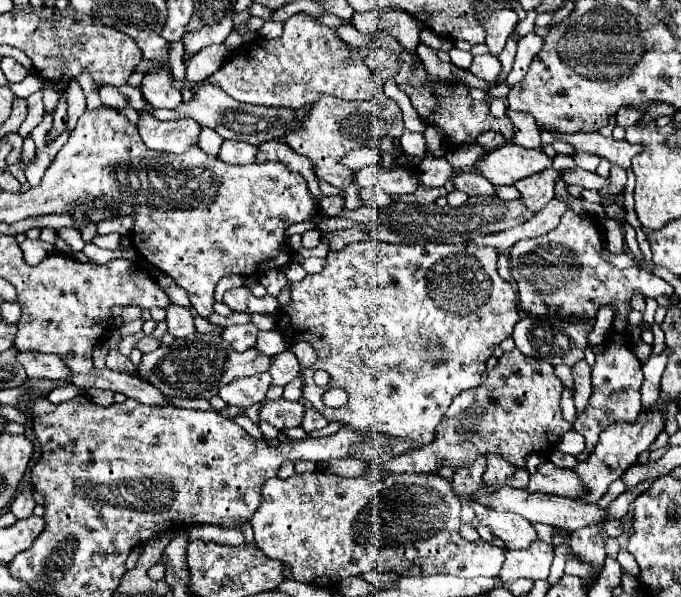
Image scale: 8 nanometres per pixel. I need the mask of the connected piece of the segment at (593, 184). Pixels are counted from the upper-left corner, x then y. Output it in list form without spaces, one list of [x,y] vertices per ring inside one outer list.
[[[569,168],[569,170],[563,170],[561,174],[561,180],[565,180],[567,184],[577,184],[581,188],[589,188],[589,190],[601,190],[603,186],[609,184],[609,178],[601,178],[593,172],[587,172],[583,168]]]

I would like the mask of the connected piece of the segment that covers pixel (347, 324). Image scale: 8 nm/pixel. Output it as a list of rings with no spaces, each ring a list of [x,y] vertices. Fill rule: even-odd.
[[[355,242],[355,244],[347,244],[341,250],[329,250],[327,258],[325,258],[325,266],[319,274],[311,274],[305,276],[301,282],[293,282],[291,284],[291,304],[279,306],[277,314],[275,314],[275,324],[277,330],[285,336],[287,344],[297,344],[297,342],[309,342],[313,346],[313,350],[317,352],[317,360],[313,366],[305,368],[303,374],[303,396],[329,420],[329,422],[339,422],[343,428],[351,428],[359,434],[363,434],[363,442],[359,444],[361,454],[355,454],[353,458],[365,460],[365,462],[385,462],[385,458],[393,458],[403,454],[409,448],[421,448],[427,442],[431,442],[431,438],[435,436],[435,428],[441,422],[443,414],[447,412],[451,400],[467,388],[477,388],[485,382],[487,378],[487,360],[493,356],[493,348],[499,346],[505,338],[511,336],[511,326],[515,326],[515,322],[521,318],[519,314],[519,300],[515,296],[515,290],[509,286],[509,282],[505,282],[499,274],[497,274],[497,250],[487,248],[487,246],[475,246],[475,244],[385,244],[385,242]],[[315,370],[325,370],[331,380],[329,386],[331,388],[343,388],[349,394],[349,402],[343,408],[327,408],[323,404],[323,400],[319,400],[319,386],[315,386],[313,382],[313,372]],[[379,434],[385,434],[389,438],[385,454],[363,454],[363,444],[367,442],[367,438],[377,438]]]

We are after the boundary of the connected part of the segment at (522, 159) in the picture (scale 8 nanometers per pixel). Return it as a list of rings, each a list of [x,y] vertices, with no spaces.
[[[505,144],[479,160],[477,170],[493,184],[511,186],[515,180],[551,168],[551,158],[543,150],[529,150],[517,144]]]

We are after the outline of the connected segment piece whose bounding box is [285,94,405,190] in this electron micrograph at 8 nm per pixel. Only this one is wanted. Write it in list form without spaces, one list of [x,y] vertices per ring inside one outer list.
[[[323,94],[305,114],[305,118],[301,120],[301,124],[291,130],[289,134],[285,134],[285,142],[287,146],[291,146],[297,154],[309,158],[309,162],[315,166],[315,174],[325,180],[331,186],[337,186],[341,190],[345,190],[351,184],[353,172],[349,172],[343,164],[341,158],[361,146],[381,146],[385,152],[383,158],[383,166],[391,168],[395,164],[405,164],[401,156],[395,154],[393,150],[393,140],[399,138],[403,134],[405,126],[403,126],[403,118],[401,118],[401,110],[399,106],[389,100],[385,94],[377,94],[373,100],[369,102],[347,102],[347,100],[339,100],[335,96]]]

